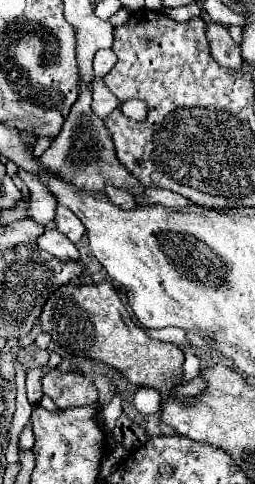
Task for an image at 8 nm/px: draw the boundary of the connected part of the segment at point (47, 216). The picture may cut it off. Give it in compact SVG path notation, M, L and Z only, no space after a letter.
M23 169L19 171L19 177L25 181L25 185L31 191L29 199L29 217L35 219L37 223L49 223L55 219L55 209L57 209L57 199L55 195L39 181L37 175L25 173Z

